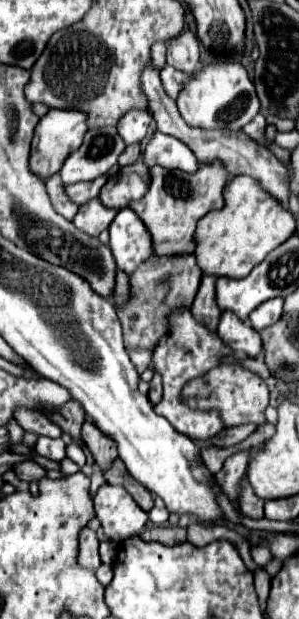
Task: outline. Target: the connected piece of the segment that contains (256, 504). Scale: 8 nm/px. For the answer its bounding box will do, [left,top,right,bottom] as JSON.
[241,479,263,519]

